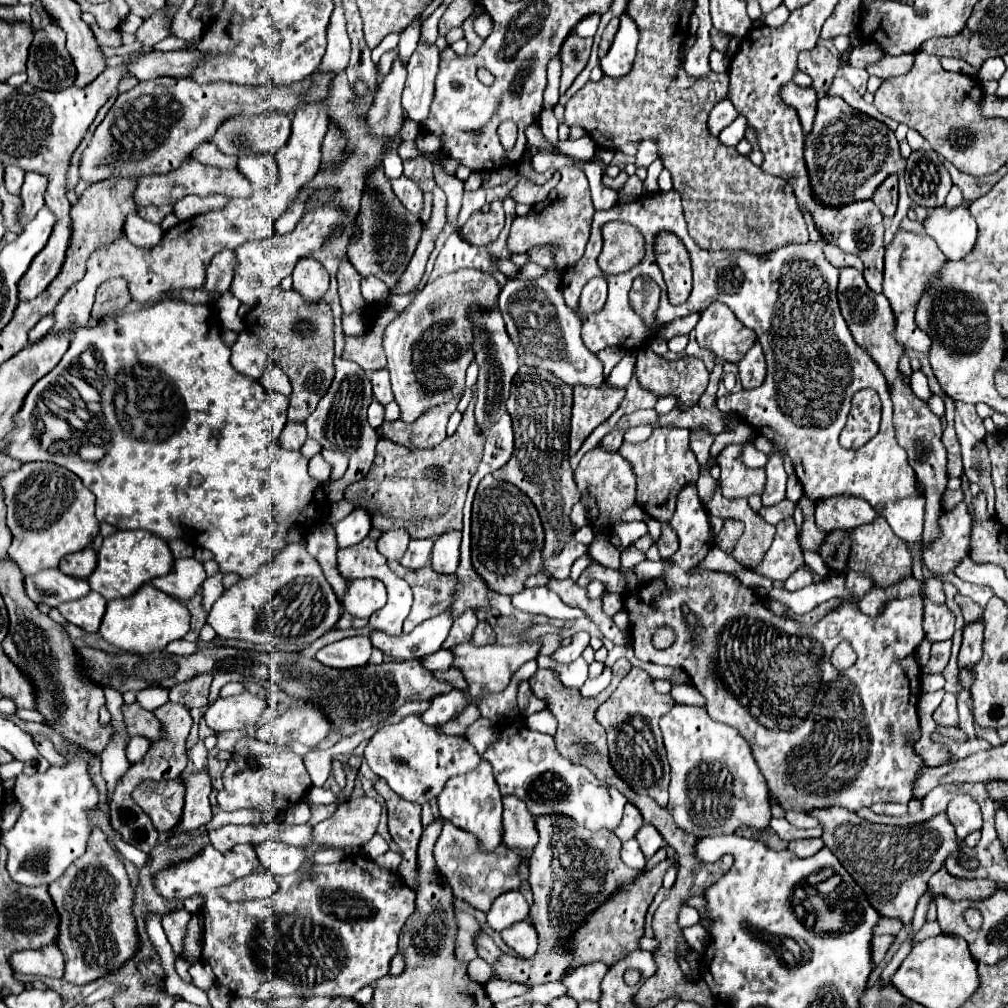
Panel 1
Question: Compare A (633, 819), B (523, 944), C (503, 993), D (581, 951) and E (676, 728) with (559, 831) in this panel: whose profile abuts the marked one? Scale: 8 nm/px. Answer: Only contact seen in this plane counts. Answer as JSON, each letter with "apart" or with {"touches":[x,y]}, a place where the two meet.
{"A":{"touches":[617,837]},"B":{"touches":[537,942]},"C":{"touches":[514,981]},"D":{"touches":[600,905]},"E":"apart"}

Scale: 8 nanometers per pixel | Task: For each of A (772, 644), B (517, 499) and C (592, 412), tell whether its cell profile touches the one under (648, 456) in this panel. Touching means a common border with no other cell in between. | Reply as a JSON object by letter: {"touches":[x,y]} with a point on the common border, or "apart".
{"A":{"touches":[671,516]},"B":"apart","C":"apart"}

